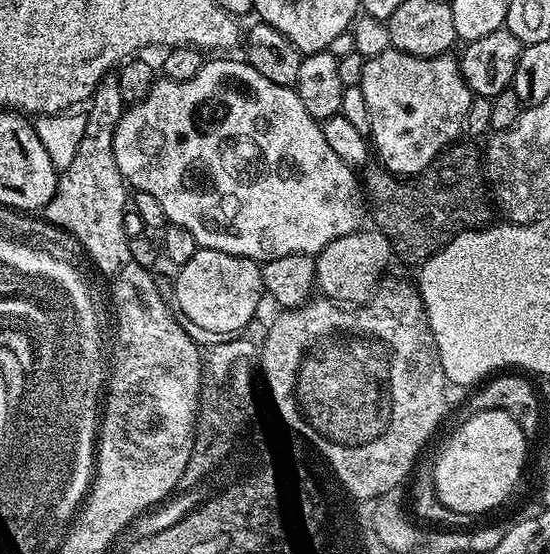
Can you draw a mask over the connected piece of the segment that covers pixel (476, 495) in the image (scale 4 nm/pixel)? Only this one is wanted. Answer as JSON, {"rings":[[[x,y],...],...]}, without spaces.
{"rings":[[[500,410],[480,411],[471,419],[458,423],[455,435],[443,446],[443,451],[434,459],[435,495],[446,508],[453,512],[480,516],[486,510],[495,510],[515,490],[519,477],[523,474],[523,465],[527,462],[527,446],[529,439],[524,436],[523,430],[509,416],[509,412]]]}

